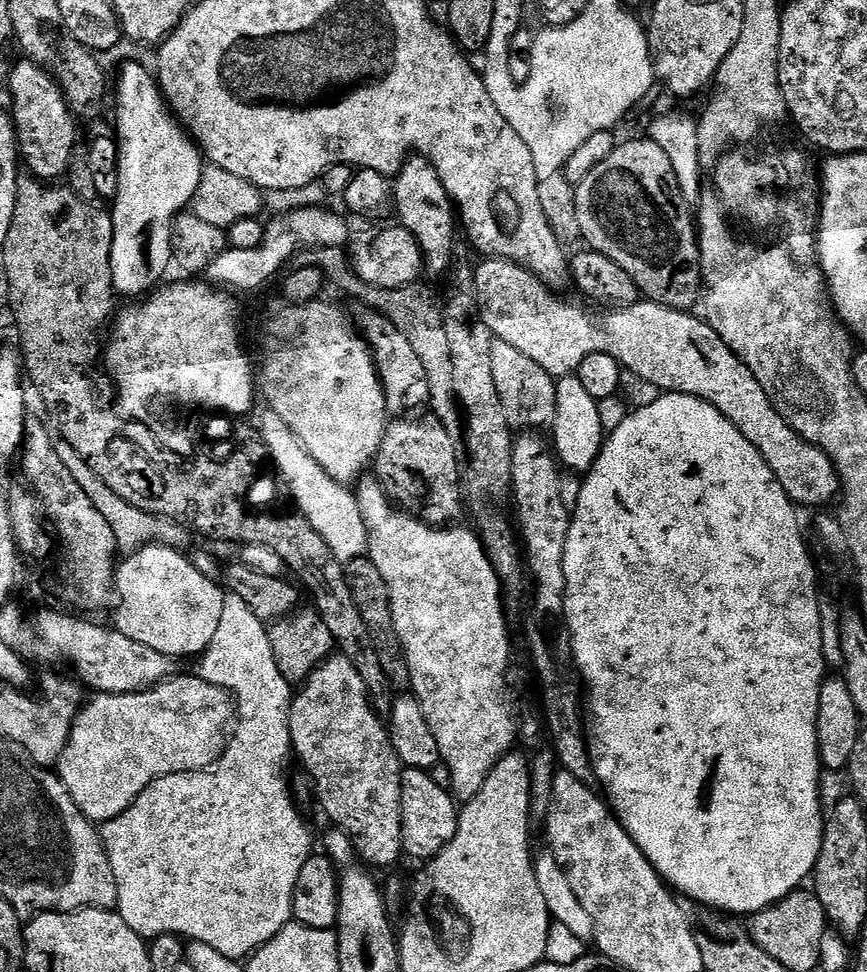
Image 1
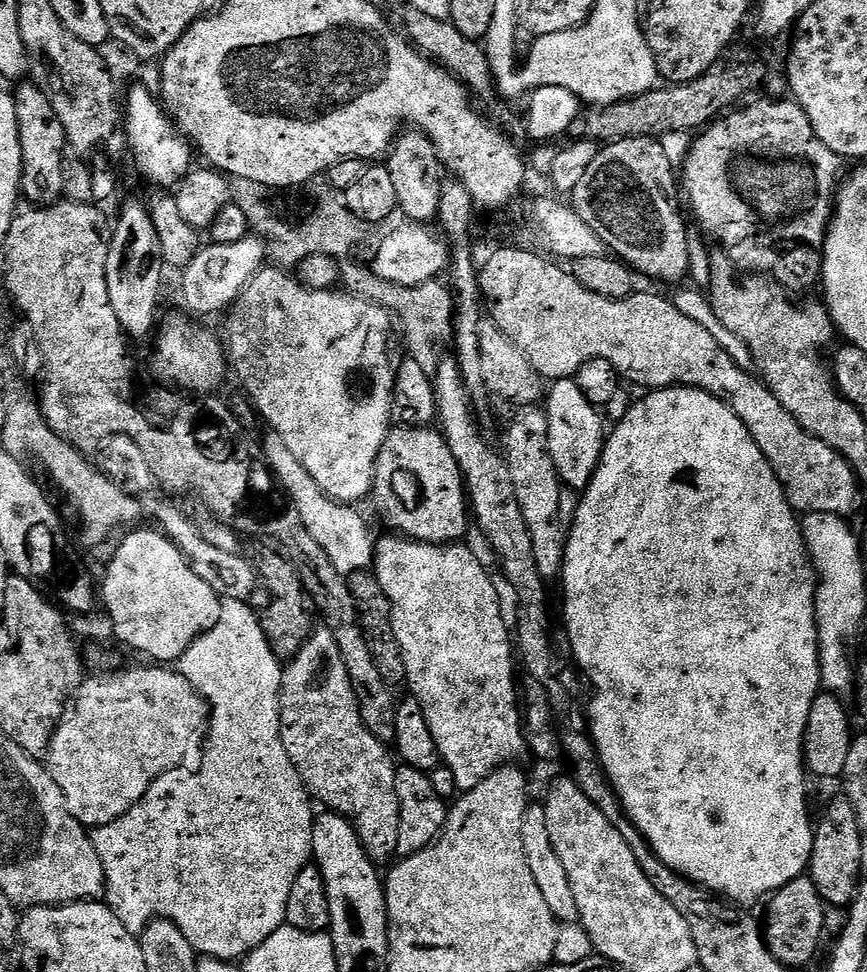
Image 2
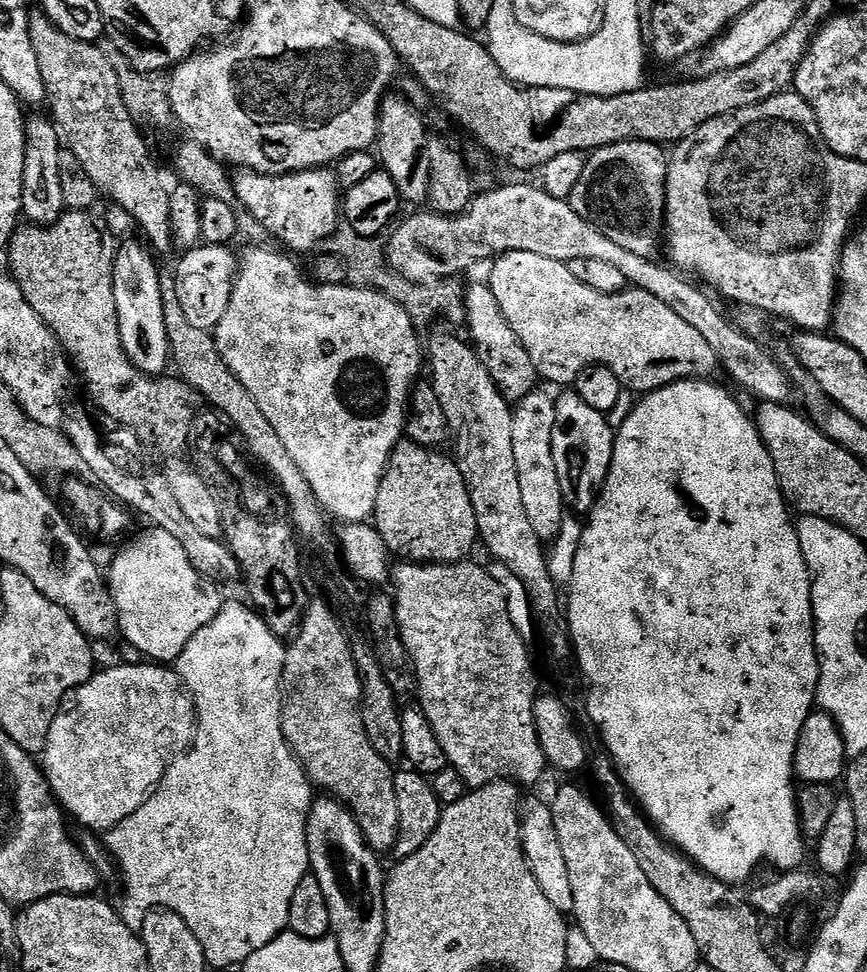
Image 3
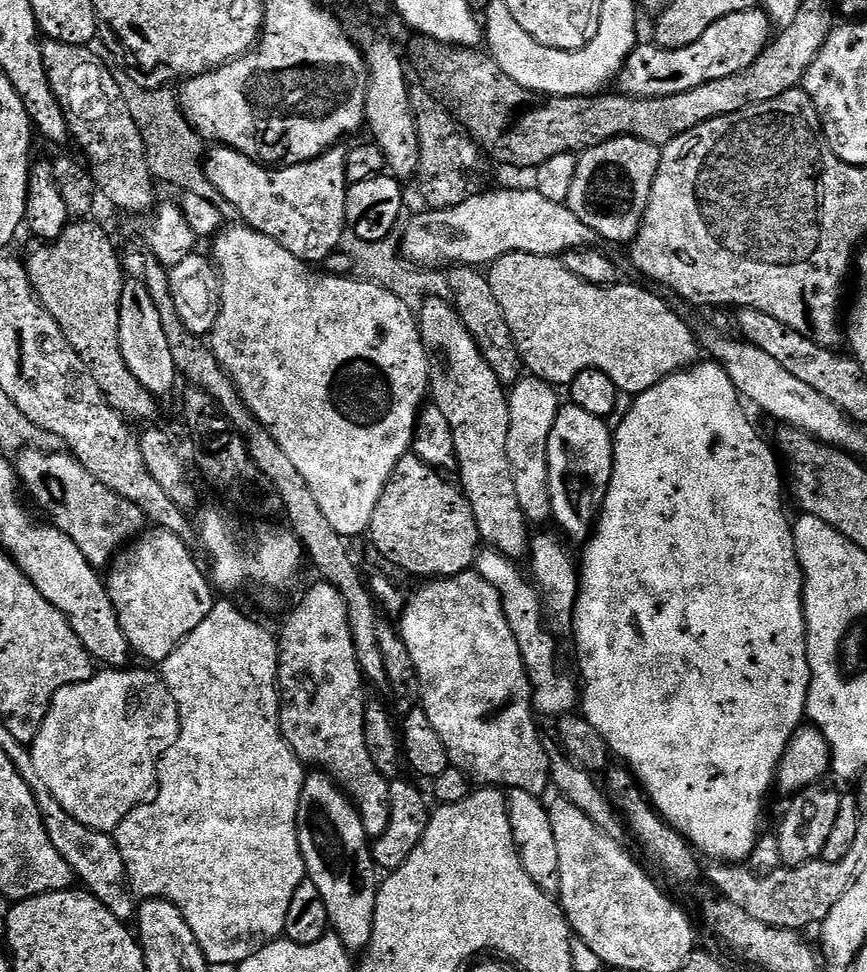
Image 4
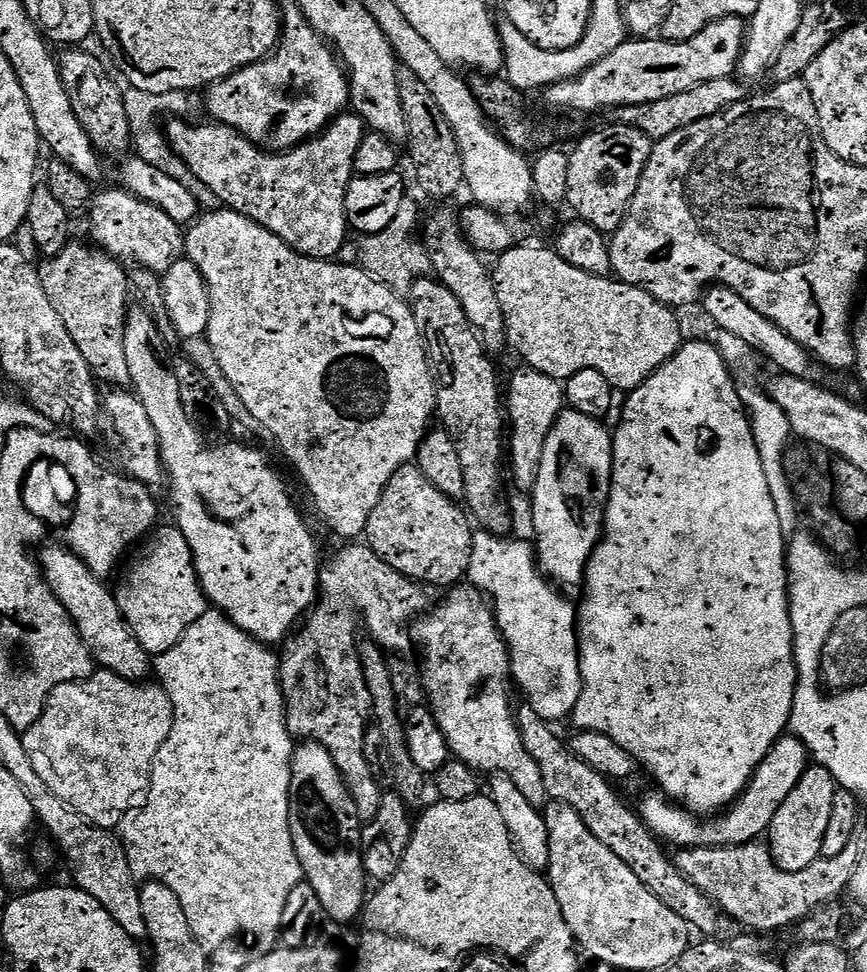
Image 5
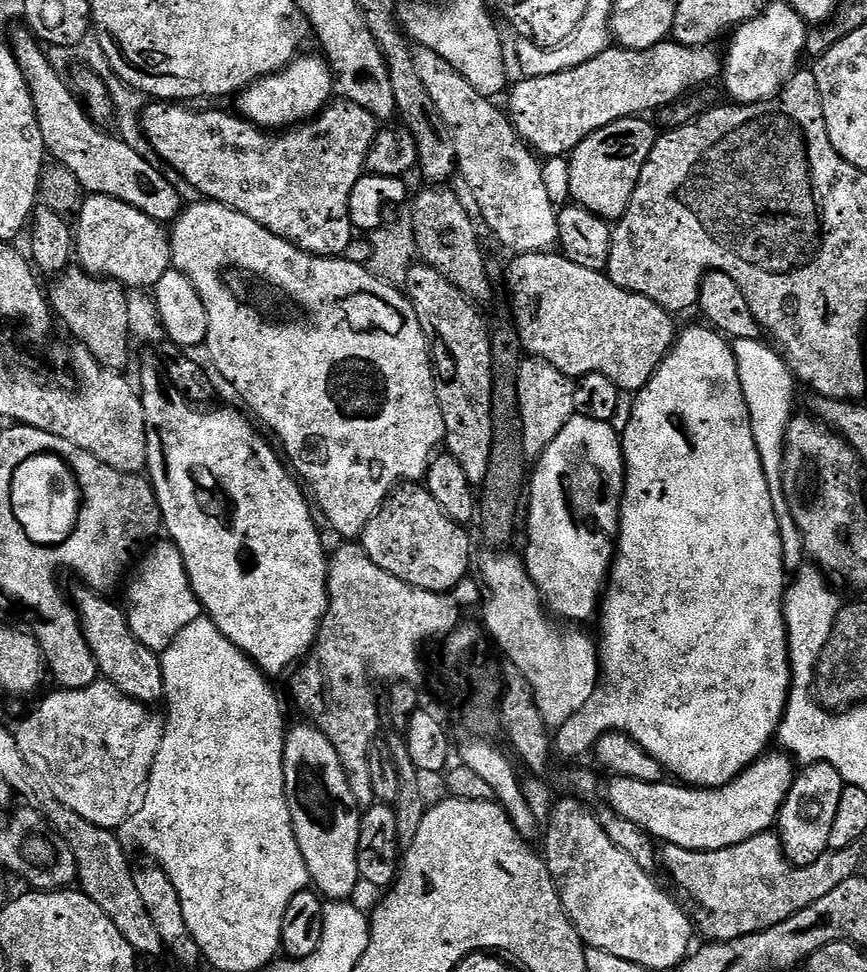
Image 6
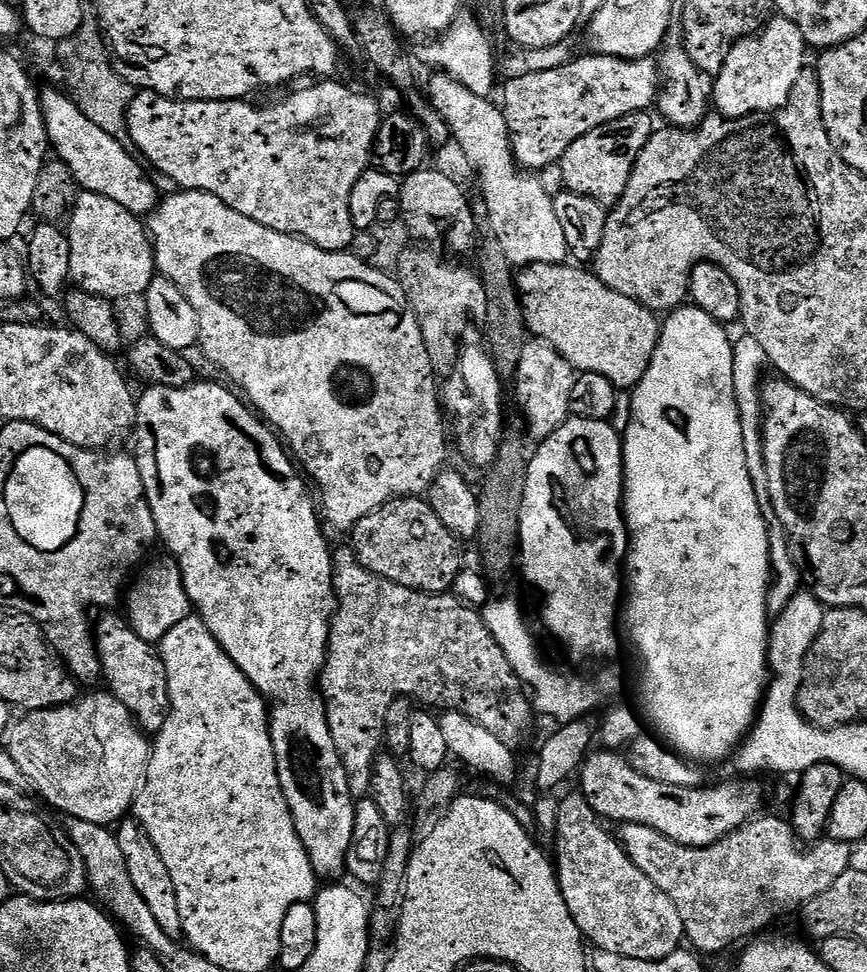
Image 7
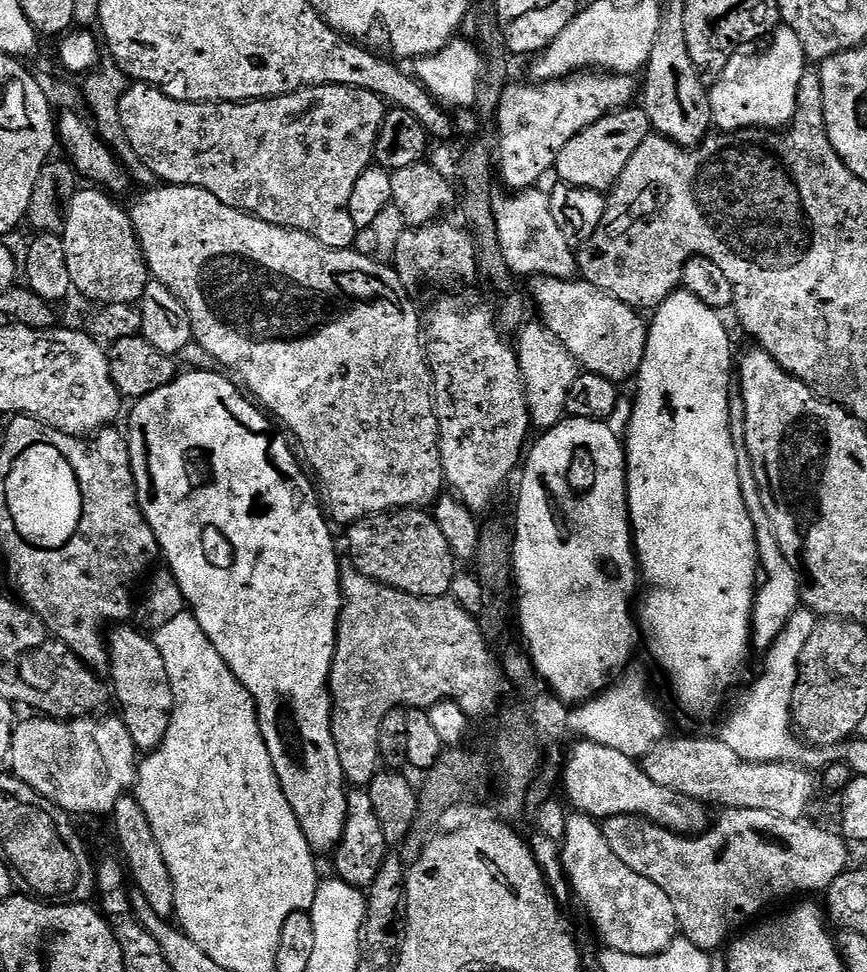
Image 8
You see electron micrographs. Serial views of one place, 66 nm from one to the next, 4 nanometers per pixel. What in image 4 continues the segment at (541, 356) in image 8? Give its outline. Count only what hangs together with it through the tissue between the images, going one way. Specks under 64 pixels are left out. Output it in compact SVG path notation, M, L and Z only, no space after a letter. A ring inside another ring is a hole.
M528 374L518 383L511 385L508 392L510 410L510 434L506 437L506 454L510 454L510 470L514 474L514 491L518 493L518 506L522 506L524 517L533 525L552 520L550 506L550 466L548 465L548 447L550 430L554 430L554 418L558 418L562 400L556 397L557 389L537 376Z

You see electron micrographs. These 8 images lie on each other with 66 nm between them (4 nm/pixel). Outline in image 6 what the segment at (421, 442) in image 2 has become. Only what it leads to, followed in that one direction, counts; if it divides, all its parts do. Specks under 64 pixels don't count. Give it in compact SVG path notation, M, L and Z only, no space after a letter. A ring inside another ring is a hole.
M408 482L397 487L374 518L370 518L364 528L362 543L373 562L394 574L397 581L448 594L469 575L468 567L474 564L468 531L465 525L456 524L445 514L427 488Z

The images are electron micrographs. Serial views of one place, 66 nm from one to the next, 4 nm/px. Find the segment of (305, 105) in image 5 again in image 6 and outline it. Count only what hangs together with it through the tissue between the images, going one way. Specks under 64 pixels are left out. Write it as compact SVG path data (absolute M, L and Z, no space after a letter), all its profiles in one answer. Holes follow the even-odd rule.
M301 54L281 72L264 76L245 88L235 97L235 111L257 128L265 130L284 130L324 111L334 96L334 73L323 55L315 55Z

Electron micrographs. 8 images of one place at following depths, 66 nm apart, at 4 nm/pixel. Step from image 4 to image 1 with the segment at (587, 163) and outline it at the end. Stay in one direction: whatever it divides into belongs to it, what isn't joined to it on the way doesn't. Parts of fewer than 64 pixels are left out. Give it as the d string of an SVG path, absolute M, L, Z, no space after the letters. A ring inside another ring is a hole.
M649 138L617 143L609 157L599 162L581 184L575 185L575 192L580 235L591 251L618 262L640 287L641 297L651 303L676 308L679 312L695 309L695 304L697 307L702 296L698 229L693 209L679 189L674 166L661 147Z

